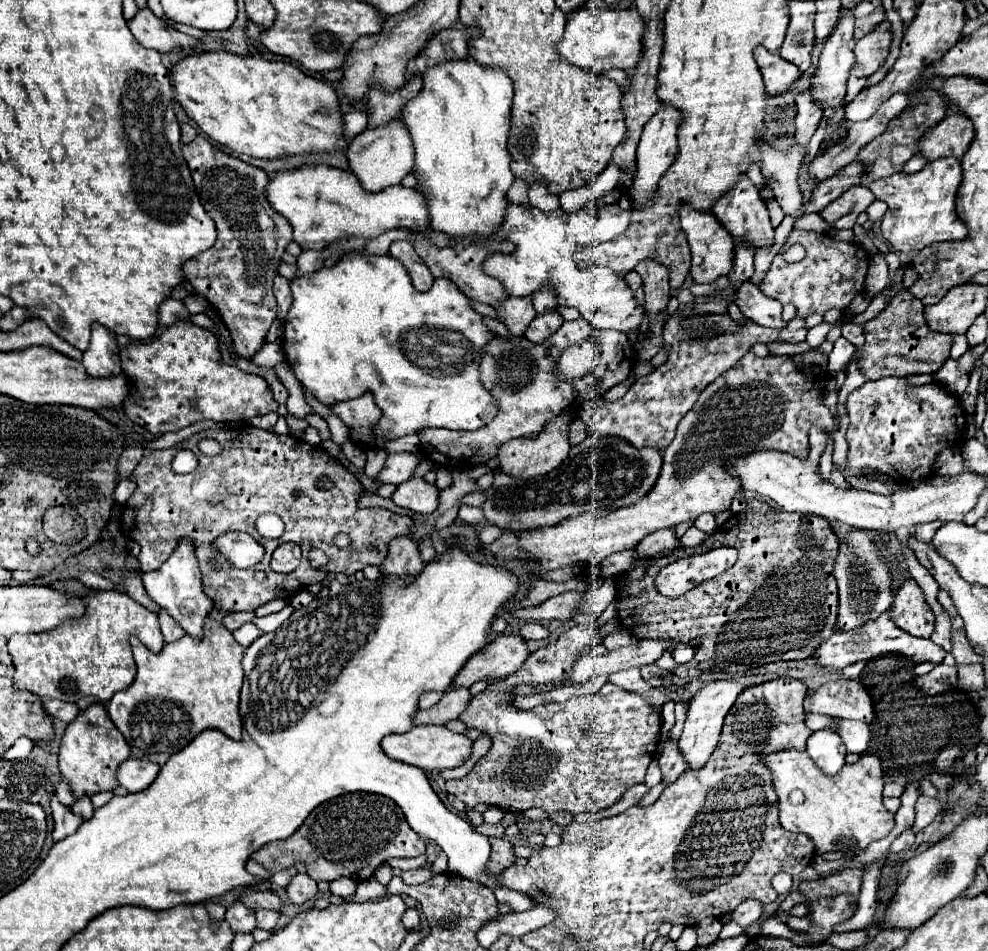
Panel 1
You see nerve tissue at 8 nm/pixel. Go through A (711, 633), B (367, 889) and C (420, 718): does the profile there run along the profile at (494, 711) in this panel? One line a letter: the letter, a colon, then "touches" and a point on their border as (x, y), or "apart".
A: touches (616, 609)
B: apart
C: touches (466, 706)

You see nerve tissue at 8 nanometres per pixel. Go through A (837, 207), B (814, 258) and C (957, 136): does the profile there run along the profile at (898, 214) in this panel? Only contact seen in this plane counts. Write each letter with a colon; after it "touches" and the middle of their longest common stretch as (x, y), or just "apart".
A: touches (872, 192)
B: apart
C: touches (945, 156)

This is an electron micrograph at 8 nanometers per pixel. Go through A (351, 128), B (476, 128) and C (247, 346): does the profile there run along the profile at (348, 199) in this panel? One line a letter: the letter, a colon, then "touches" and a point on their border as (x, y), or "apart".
A: apart
B: touches (429, 225)
C: touches (275, 209)

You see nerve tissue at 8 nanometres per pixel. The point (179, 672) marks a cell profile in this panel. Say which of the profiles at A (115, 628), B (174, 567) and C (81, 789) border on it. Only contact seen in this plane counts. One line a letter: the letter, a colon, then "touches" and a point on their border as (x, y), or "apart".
A: touches (134, 662)
B: touches (202, 631)
C: touches (117, 729)

